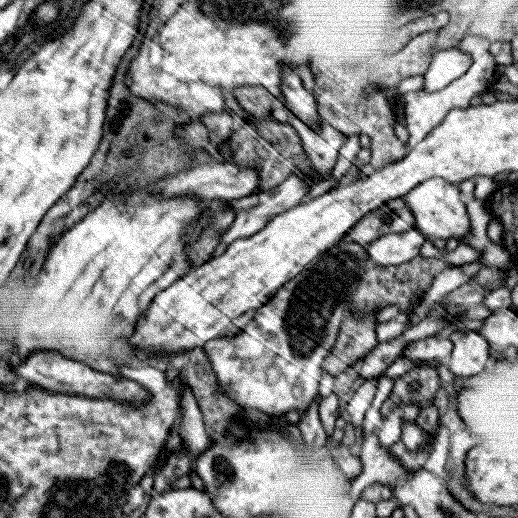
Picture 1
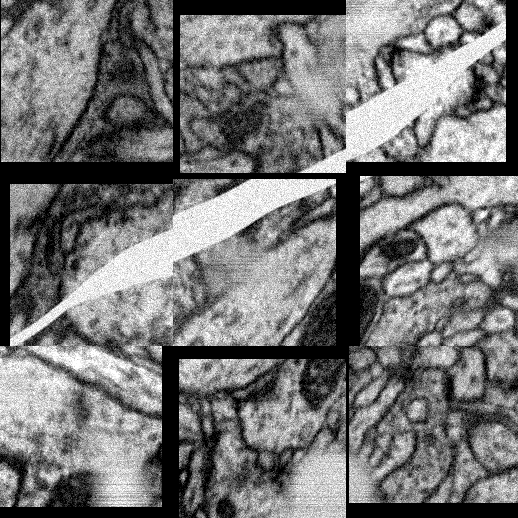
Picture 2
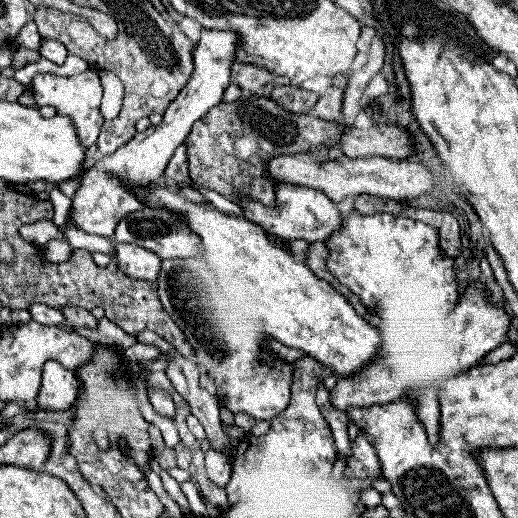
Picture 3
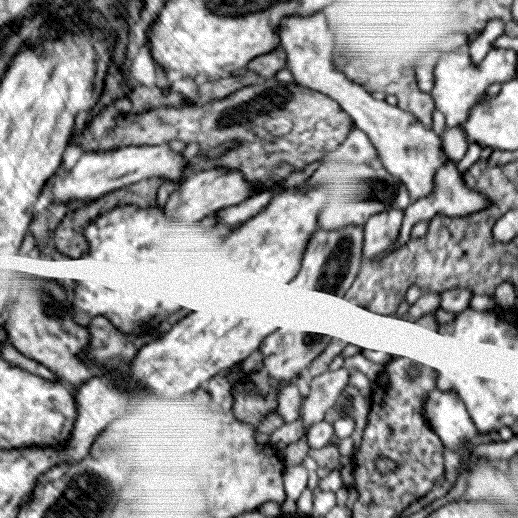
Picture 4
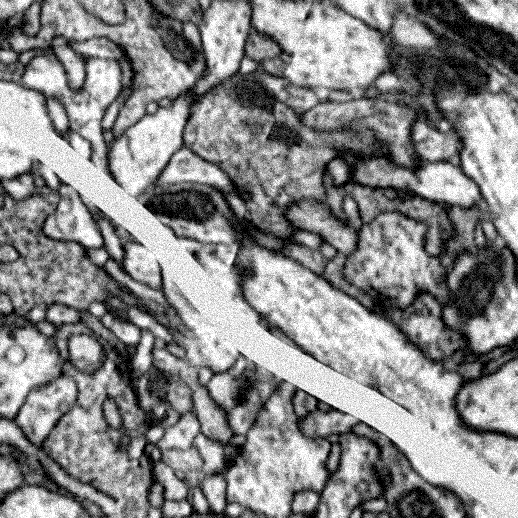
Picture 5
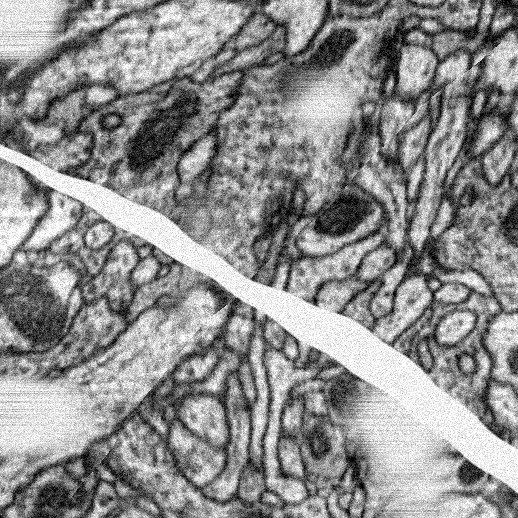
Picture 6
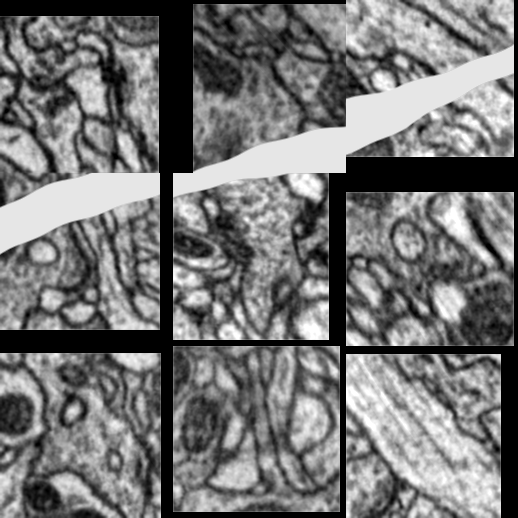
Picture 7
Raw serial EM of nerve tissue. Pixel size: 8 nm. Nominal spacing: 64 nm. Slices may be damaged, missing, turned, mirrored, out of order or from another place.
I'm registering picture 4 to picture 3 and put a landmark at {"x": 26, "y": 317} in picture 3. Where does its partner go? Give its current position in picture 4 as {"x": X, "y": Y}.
{"x": 482, "y": 301}

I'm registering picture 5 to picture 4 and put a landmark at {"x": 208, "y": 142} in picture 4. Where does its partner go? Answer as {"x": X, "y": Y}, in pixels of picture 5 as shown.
{"x": 310, "y": 161}

